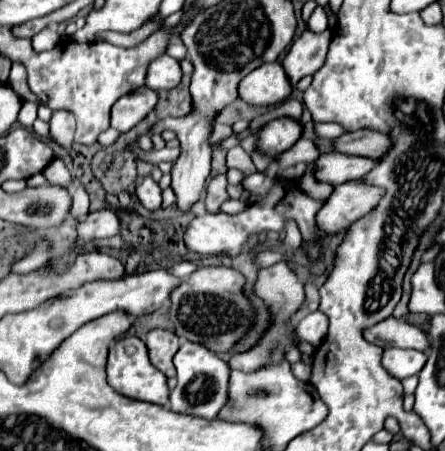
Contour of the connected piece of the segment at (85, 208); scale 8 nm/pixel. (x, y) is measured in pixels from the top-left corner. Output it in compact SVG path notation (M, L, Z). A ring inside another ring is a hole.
M83 188L73 190L73 216L75 218L85 218L89 214L89 196Z

